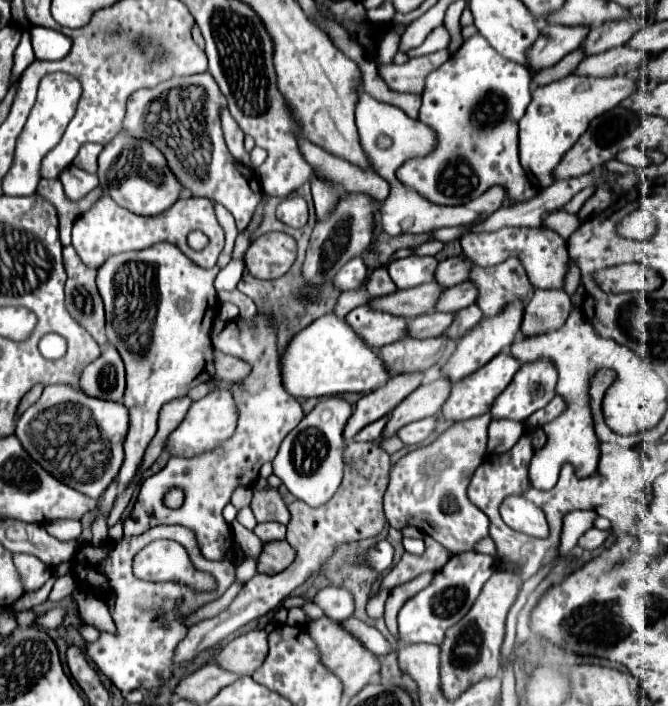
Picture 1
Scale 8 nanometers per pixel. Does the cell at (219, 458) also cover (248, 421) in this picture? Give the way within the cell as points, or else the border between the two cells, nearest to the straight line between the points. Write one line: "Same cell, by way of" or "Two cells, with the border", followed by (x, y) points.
Same cell, by way of (236, 441)

